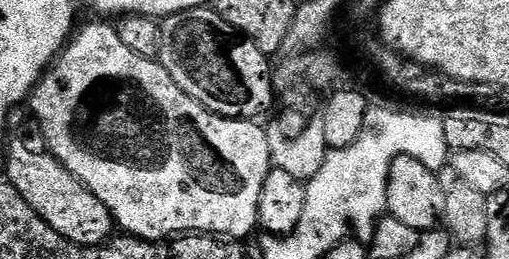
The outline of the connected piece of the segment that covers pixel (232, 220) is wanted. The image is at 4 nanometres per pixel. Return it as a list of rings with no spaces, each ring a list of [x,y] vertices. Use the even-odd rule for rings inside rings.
[[[92,21],[79,28],[75,32],[74,38],[68,46],[60,52],[55,63],[45,71],[40,82],[37,83],[35,91],[30,96],[32,111],[36,114],[36,119],[40,122],[40,131],[44,134],[47,150],[55,155],[56,159],[63,167],[70,169],[102,205],[112,215],[115,226],[120,227],[121,232],[129,236],[157,241],[163,235],[171,237],[185,236],[189,233],[199,233],[201,235],[211,235],[217,237],[227,237],[232,241],[244,241],[252,230],[257,230],[260,218],[258,217],[258,203],[262,197],[262,187],[266,185],[266,177],[274,169],[272,154],[270,153],[270,141],[268,132],[259,122],[251,119],[227,119],[221,115],[215,115],[212,111],[207,111],[202,104],[194,101],[178,85],[174,85],[174,77],[166,73],[166,69],[156,59],[138,57],[138,53],[130,53],[130,49],[122,37],[118,37],[115,26],[108,21]]]

